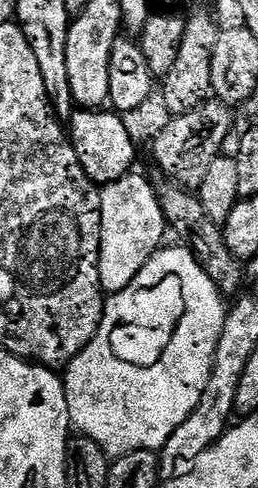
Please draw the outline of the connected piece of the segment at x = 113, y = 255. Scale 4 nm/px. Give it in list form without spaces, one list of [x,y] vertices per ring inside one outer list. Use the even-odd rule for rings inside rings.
[[[138,172],[124,174],[119,180],[109,183],[101,190],[101,251],[99,252],[99,280],[102,291],[106,295],[117,294],[139,276],[139,272],[151,260],[151,256],[162,249],[166,241],[167,223],[163,216],[163,208],[157,199],[157,192],[154,183],[148,182]]]

